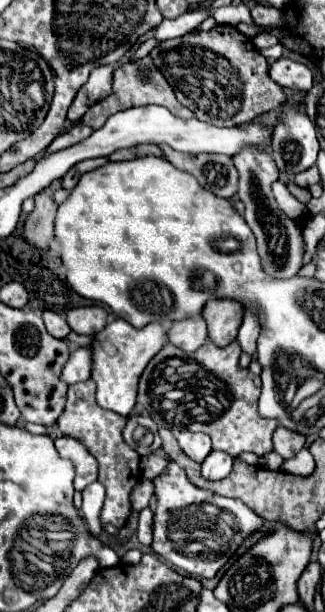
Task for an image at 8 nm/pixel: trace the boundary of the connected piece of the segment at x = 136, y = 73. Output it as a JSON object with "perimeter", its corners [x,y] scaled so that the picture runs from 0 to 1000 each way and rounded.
{"perimeter":[[[449,92],[449,95],[437,95],[437,98],[418,98],[418,101],[369,105],[369,108],[357,111],[357,118],[351,118],[351,150],[345,150],[326,163],[289,170],[289,173],[258,186],[258,193],[252,193],[246,199],[252,199],[252,203],[271,203],[271,206],[283,206],[283,209],[295,212],[295,209],[320,206],[320,199],[332,196],[332,190],[345,190],[345,186],[357,186],[357,183],[369,183],[369,180],[394,180],[394,176],[412,176],[412,173],[455,173],[455,170],[505,173],[505,176],[517,176],[517,180],[523,180],[535,190],[548,190],[548,193],[597,193],[597,186],[591,186],[578,176],[566,176],[566,173],[542,163],[542,157],[535,157],[523,137],[517,137],[511,127],[492,121],[492,114],[468,105],[468,95]]]}

